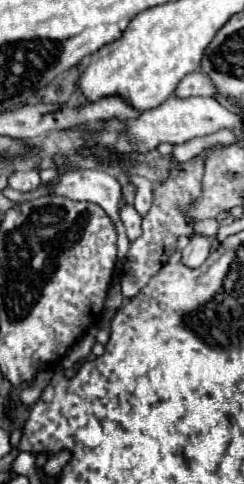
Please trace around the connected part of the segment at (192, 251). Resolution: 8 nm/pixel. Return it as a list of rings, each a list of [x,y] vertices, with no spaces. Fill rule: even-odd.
[[[194,236],[194,238],[190,240],[190,244],[182,250],[182,264],[186,264],[188,268],[198,268],[198,266],[202,266],[204,260],[208,258],[212,246],[214,246],[214,238]]]

